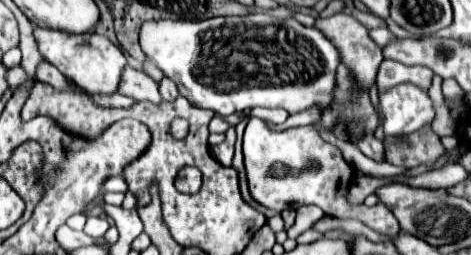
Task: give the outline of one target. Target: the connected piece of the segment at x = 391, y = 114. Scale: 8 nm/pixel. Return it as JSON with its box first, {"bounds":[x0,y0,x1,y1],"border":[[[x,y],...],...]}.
{"bounds":[380,83,434,135],"border":[[[404,83],[380,95],[386,135],[408,135],[434,119],[430,97],[416,85]]]}

